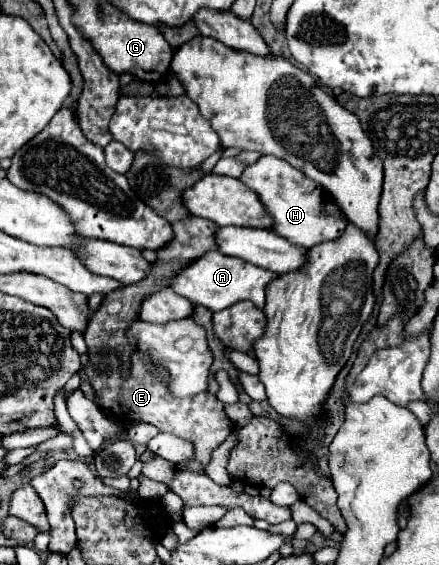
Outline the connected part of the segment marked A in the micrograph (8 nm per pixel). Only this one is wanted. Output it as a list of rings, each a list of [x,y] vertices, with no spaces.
[[[211,250],[207,254],[203,254],[201,258],[189,262],[185,268],[181,268],[171,280],[169,280],[169,288],[177,294],[181,294],[183,298],[187,298],[191,304],[199,304],[205,306],[213,312],[227,308],[229,304],[235,304],[239,300],[251,300],[257,308],[265,306],[265,286],[269,284],[269,280],[273,280],[277,274],[265,270],[265,268],[257,268],[249,262],[243,262],[241,258],[233,258],[233,256],[225,256],[219,250]]]

